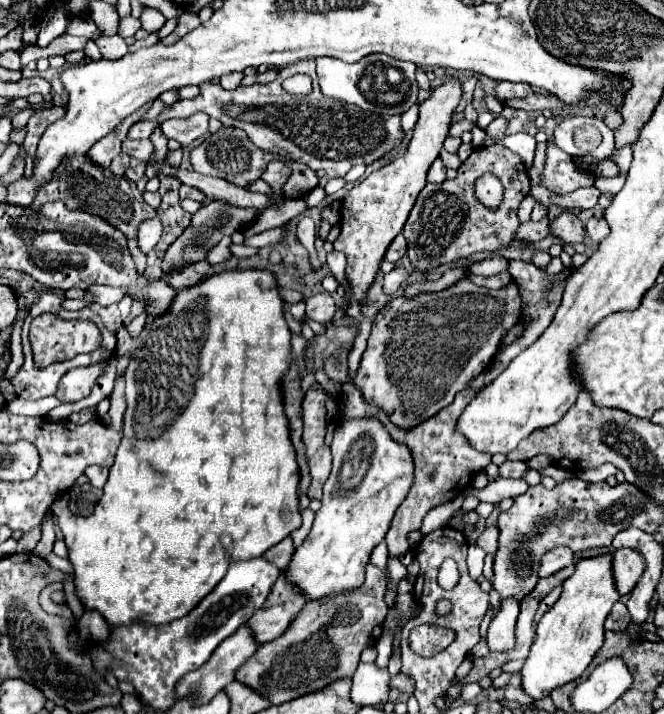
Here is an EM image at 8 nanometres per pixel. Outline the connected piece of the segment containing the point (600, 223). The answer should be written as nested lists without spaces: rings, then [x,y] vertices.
[[[592,218],[592,220],[586,224],[586,232],[588,232],[592,244],[600,244],[600,242],[610,234],[608,224],[604,224],[604,218],[602,218],[602,220]]]

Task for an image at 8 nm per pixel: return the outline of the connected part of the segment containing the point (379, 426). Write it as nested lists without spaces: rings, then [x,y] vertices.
[[[342,418],[342,422],[336,424],[334,430],[334,442],[332,442],[332,472],[324,484],[324,496],[322,496],[322,508],[316,512],[314,526],[308,534],[308,538],[302,542],[302,546],[292,556],[292,562],[288,566],[288,578],[296,582],[296,586],[310,598],[318,600],[328,594],[338,594],[344,590],[354,590],[364,582],[364,568],[370,560],[372,548],[386,536],[388,526],[392,522],[394,512],[398,510],[400,502],[404,502],[408,490],[414,482],[414,464],[412,464],[412,452],[402,442],[396,442],[392,436],[388,436],[386,426],[374,418]]]

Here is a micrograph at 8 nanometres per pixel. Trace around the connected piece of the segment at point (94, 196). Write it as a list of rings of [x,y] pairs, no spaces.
[[[84,154],[84,158],[68,158],[68,162],[62,162],[56,168],[56,178],[52,178],[52,182],[46,182],[44,186],[40,186],[40,190],[36,190],[32,208],[40,208],[46,202],[60,200],[70,210],[84,210],[84,212],[104,218],[110,226],[116,226],[128,238],[128,248],[130,248],[132,260],[136,264],[138,274],[142,276],[144,268],[146,268],[146,256],[138,250],[136,234],[138,234],[138,226],[144,220],[156,216],[156,210],[144,202],[142,192],[136,188],[136,182],[128,180],[126,176],[116,176],[110,170],[100,170],[100,166],[90,166],[90,162],[86,158],[88,156]]]

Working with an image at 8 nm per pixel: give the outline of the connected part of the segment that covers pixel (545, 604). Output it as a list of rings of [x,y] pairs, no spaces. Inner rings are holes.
[[[556,588],[556,590],[552,590],[552,592],[550,592],[550,594],[548,594],[548,596],[546,596],[542,602],[540,602],[540,608],[538,608],[536,618],[534,618],[534,626],[536,626],[536,624],[538,624],[538,620],[544,616],[544,612],[548,612],[548,610],[550,610],[550,606],[552,606],[552,604],[558,600],[560,592],[562,592],[562,590],[558,590],[558,588]]]

